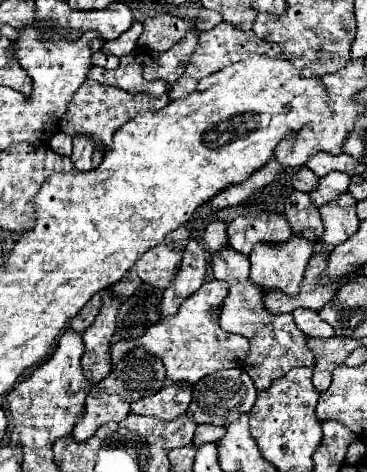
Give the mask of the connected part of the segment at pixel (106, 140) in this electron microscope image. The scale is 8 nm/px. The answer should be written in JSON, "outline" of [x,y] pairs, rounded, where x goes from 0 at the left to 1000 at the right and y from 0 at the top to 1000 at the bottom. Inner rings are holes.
{"outline":[[[232,169],[226,186],[215,186],[215,195],[204,195],[183,237],[172,242],[161,267],[166,280],[204,288],[204,284],[232,284],[259,301],[275,301],[286,309],[302,309],[302,292],[308,284],[346,258],[357,254],[368,242],[384,237],[384,208],[390,203],[357,203],[335,191],[308,186],[305,182],[286,182],[264,178],[253,169]]]}

